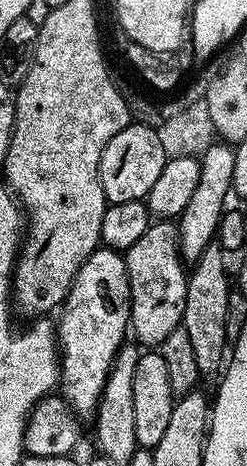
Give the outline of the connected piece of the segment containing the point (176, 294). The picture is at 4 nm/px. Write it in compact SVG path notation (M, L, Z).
M150 221L147 232L143 232L143 237L136 244L131 244L131 248L124 251L124 255L131 292L129 320L132 333L137 333L136 341L142 347L160 347L161 342L167 340L167 336L181 326L183 308L187 300L189 280L187 266L181 256L177 222Z

